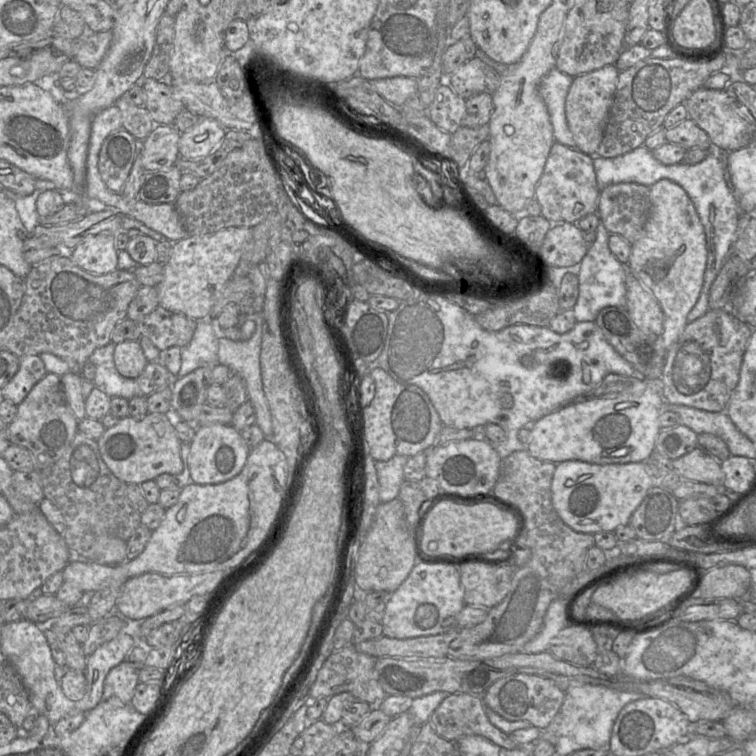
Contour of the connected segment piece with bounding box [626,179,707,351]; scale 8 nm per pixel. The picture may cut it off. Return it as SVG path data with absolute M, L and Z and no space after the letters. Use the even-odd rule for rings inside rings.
M669 179L649 187L650 213L641 235L631 245L626 265L658 301L663 314L661 334L667 351L687 325L687 316L696 304L703 285L707 261L706 235L695 207L685 190Z

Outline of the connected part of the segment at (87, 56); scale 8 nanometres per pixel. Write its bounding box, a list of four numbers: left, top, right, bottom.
[73,31,112,69]

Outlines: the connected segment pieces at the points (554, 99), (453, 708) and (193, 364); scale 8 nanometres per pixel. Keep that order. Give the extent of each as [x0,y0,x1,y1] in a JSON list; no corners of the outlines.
[[538,68,576,148],[429,693,518,750],[174,320,218,378]]

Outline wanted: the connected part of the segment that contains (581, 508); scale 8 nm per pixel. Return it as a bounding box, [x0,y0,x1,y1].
[551,460,655,535]

